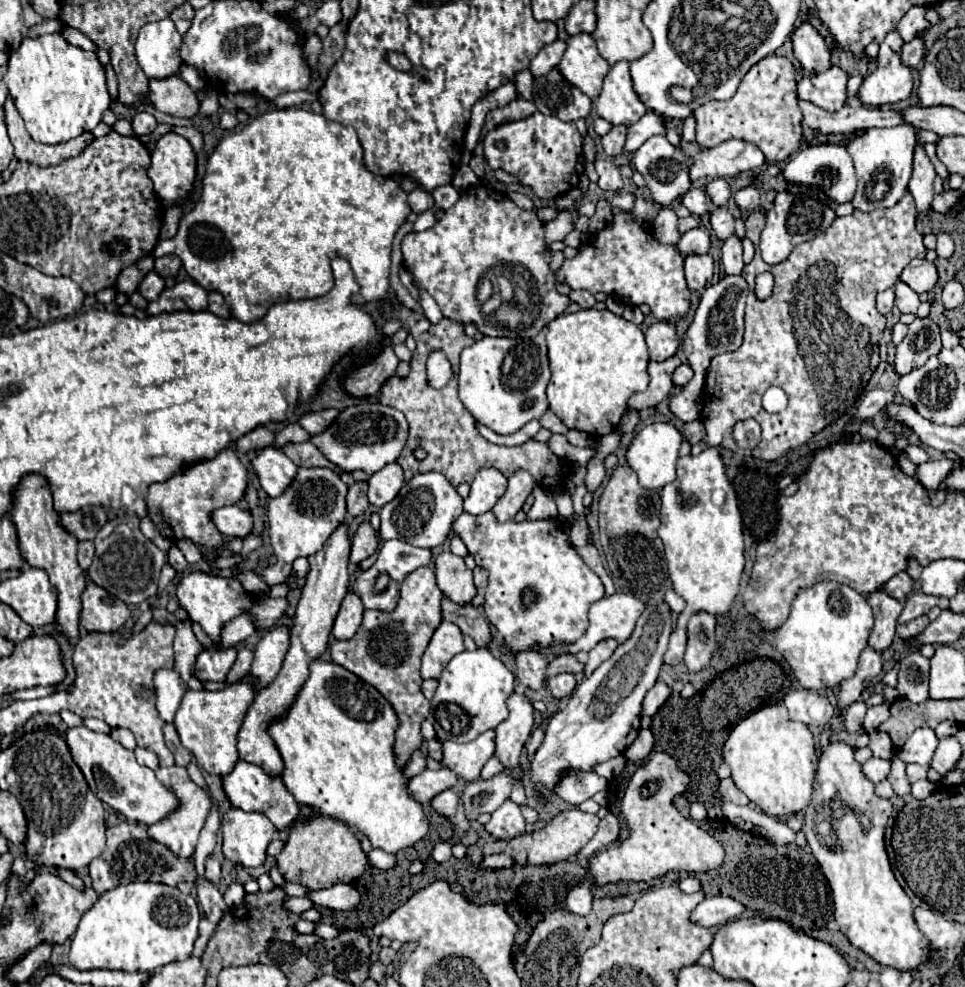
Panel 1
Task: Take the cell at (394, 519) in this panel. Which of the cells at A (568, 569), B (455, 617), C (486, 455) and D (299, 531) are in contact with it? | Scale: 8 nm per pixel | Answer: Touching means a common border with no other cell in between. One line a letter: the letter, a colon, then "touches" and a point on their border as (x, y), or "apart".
A: touches (451, 524)
B: apart
C: touches (433, 471)
D: apart

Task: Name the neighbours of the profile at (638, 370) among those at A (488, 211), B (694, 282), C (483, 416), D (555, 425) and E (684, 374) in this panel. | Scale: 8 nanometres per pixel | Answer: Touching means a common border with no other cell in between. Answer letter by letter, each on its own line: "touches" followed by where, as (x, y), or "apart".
A: touches (555, 318)
B: apart
C: touches (549, 382)
D: touches (559, 418)
E: apart

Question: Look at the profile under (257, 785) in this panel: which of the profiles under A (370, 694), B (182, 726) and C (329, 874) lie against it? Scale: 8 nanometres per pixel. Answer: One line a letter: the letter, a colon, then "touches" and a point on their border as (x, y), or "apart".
A: touches (289, 791)
B: touches (232, 769)
C: touches (291, 824)

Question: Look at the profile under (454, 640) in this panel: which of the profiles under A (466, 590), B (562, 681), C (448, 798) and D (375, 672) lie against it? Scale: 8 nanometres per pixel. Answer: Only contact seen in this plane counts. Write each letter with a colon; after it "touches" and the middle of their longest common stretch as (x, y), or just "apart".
A: apart
B: apart
C: apart
D: touches (425, 650)

